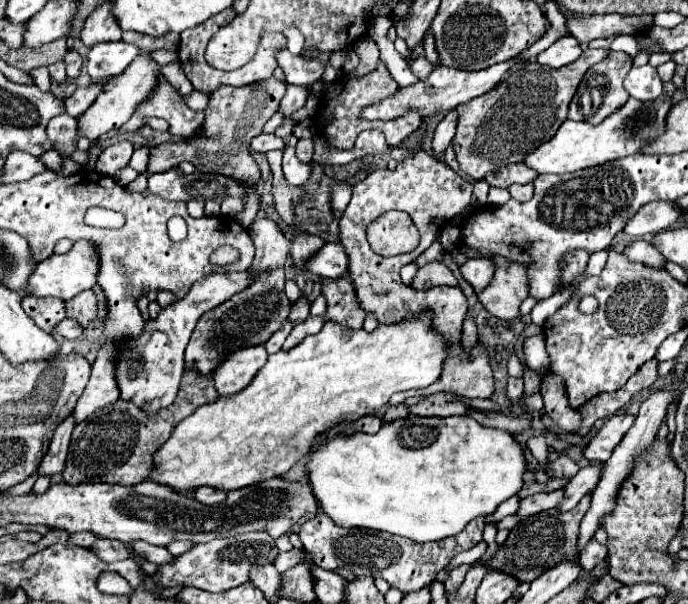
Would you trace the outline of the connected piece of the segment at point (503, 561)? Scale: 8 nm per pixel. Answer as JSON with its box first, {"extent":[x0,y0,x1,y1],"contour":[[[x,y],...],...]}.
{"extent":[487,496,591,582],"contour":[[[585,496],[573,510],[561,514],[559,510],[545,510],[541,514],[533,514],[525,518],[519,526],[515,526],[509,532],[507,542],[499,548],[499,552],[493,556],[493,560],[487,564],[489,568],[503,570],[507,574],[513,574],[519,582],[531,582],[539,574],[543,574],[549,566],[555,566],[559,562],[559,556],[563,554],[573,554],[577,534],[579,534],[579,522],[589,510],[591,496]]]}

